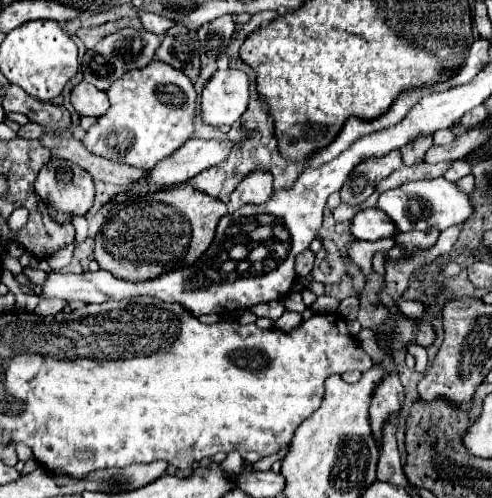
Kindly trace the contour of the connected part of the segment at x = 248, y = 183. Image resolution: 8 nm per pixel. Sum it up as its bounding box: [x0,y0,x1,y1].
[231,169,273,209]

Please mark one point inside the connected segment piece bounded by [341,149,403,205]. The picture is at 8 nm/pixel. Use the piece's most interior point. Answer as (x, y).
(362, 182)

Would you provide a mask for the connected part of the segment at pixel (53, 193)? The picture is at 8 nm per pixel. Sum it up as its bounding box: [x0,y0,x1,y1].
[35,169,95,223]

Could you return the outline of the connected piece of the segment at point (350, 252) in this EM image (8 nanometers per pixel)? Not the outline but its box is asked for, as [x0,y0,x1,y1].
[345,235,395,277]

